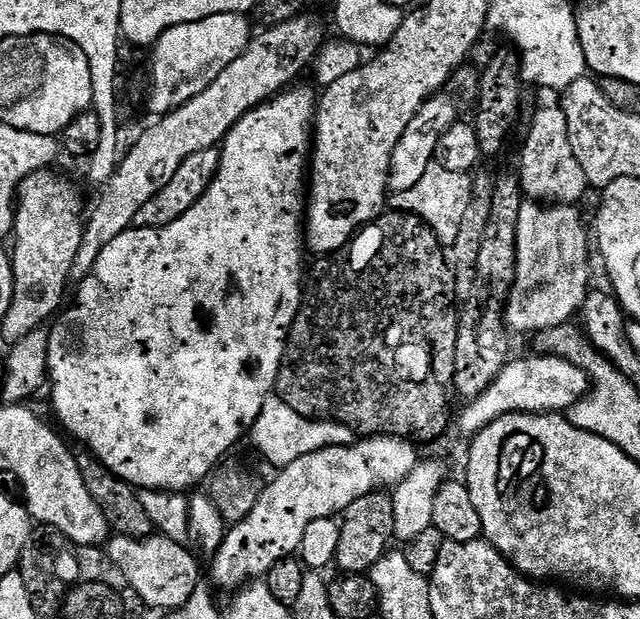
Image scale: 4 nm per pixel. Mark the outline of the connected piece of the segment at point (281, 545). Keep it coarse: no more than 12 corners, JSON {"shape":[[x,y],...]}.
{"shape":[[402,437],[301,455],[224,532],[211,577],[238,590],[298,554],[317,519],[395,487]]}

